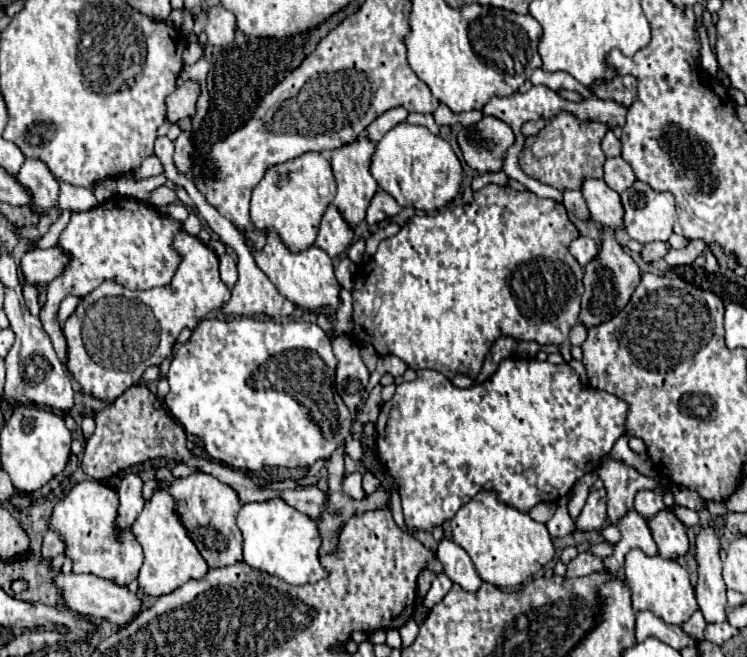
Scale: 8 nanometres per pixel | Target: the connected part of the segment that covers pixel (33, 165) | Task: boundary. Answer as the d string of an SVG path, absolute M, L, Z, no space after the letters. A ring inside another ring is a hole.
M28 158L16 180L24 186L24 190L28 190L28 194L32 194L30 208L34 212L48 214L58 206L58 180L42 160Z

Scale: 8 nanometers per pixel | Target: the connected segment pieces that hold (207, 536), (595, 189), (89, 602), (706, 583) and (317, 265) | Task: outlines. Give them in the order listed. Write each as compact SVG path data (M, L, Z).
M196 472L188 478L180 478L172 482L168 488L178 502L178 512L182 516L182 522L190 538L194 540L196 548L200 550L208 566L224 568L224 566L232 566L240 562L242 560L242 536L236 526L236 514L242 508L242 504L238 500L238 494L228 484L222 484L218 478L204 474L204 472Z
M584 180L582 194L594 222L612 230L624 228L624 208L620 196L614 190L608 190L604 180Z
M58 572L54 578L58 590L62 590L62 596L66 600L66 604L80 612L80 614L88 614L94 618L104 618L114 626L124 626L128 622L132 622L132 618L136 618L136 614L140 612L142 606L142 598L134 592L128 590L128 586L118 586L114 582L96 578L92 574L62 574Z
M714 526L700 528L696 538L698 582L696 600L708 624L726 622L726 584L722 582L722 560L718 556L720 542Z
M268 230L268 242L264 246L264 250L252 250L260 270L272 280L272 284L276 286L276 290L286 296L292 304L296 304L298 308L304 308L308 312L316 312L320 314L322 308L330 308L330 310L338 310L340 306L340 284L334 276L334 266L330 256L320 250L318 246L310 246L304 252L292 254L288 248L284 248L284 244L280 242L280 238Z

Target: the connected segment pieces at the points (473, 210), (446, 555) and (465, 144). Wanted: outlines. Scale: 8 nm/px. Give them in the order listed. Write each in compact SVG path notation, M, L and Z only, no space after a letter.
M488 184L482 190L474 192L474 200L470 204L450 206L446 210L440 210L434 216L412 216L406 224L402 224L398 234L380 242L378 252L374 254L374 258L368 264L368 266L372 266L372 270L364 272L364 276L360 276L352 288L352 298L354 298L354 316L352 318L356 324L352 336L354 336L356 344L372 342L380 356L394 354L414 370L432 368L432 370L442 372L446 378L454 378L456 374L476 378L482 368L484 356L492 348L492 342L496 342L496 338L500 338L502 334L508 338L514 338L514 340L534 340L538 344L554 344L554 346L558 346L562 358L570 360L572 346L570 346L568 334L570 334L570 328L580 322L580 294L584 292L584 286L582 286L584 268L576 262L576 258L572 258L572 254L568 254L568 246L564 246L566 226L568 226L568 244L570 244L578 236L578 230L572 224L572 220L568 218L568 212L560 202L550 200L550 198L538 198L536 194L532 194L528 190L518 192L518 190L512 190L510 186L498 186L498 184Z
M442 540L436 552L436 558L440 560L440 564L444 566L444 574L458 586L462 586L462 590L466 592L476 592L482 584L482 580L478 578L470 556L452 540Z
M486 116L474 128L460 128L458 132L458 144L464 160L478 172L498 172L512 142L512 128L490 116Z

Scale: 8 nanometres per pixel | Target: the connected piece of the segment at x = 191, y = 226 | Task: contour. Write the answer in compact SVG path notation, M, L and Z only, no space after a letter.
M192 212L186 220L184 220L184 230L190 234L190 236L198 236L198 232L204 228L204 224L200 222L200 218Z

